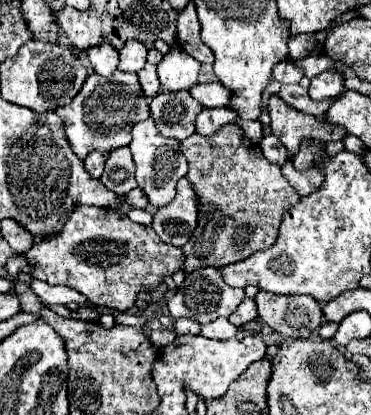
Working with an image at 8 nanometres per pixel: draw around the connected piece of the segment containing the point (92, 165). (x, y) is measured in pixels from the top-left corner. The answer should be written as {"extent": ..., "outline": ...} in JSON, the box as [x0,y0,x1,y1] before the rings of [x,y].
{"extent":[84,152,104,178],"outline":[[[92,152],[92,154],[86,158],[84,166],[86,166],[86,172],[88,172],[92,178],[100,178],[102,172],[104,172],[104,154]]]}

